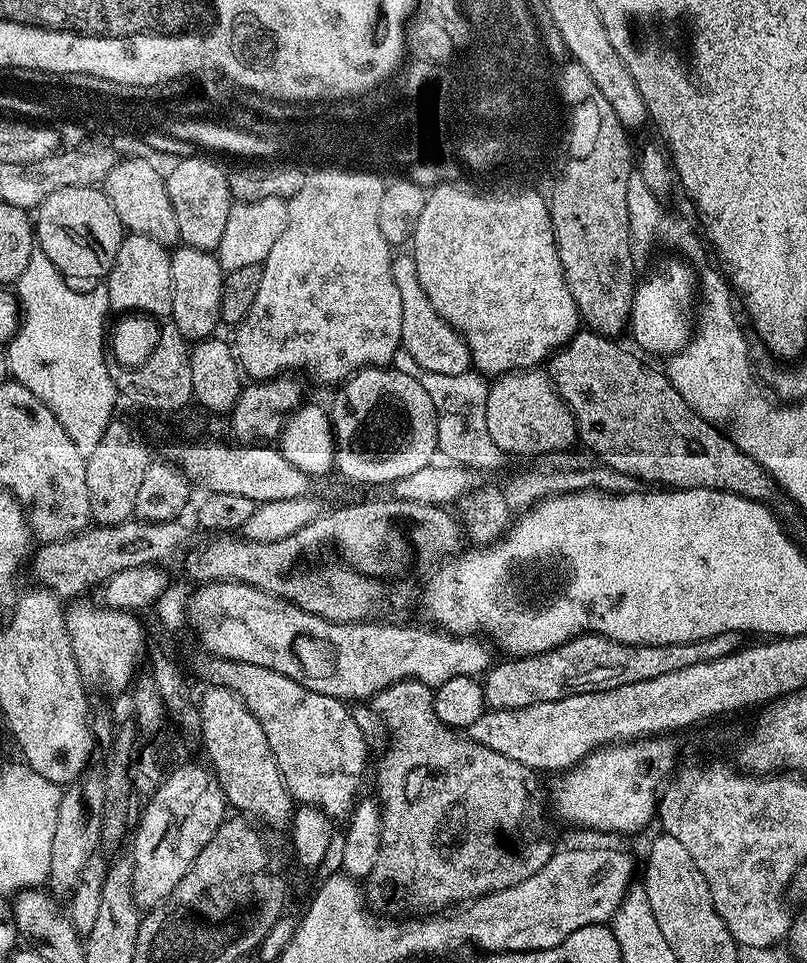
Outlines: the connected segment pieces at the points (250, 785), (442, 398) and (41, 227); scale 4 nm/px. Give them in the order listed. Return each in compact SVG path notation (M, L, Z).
M208 686L203 690L204 697L198 700L199 739L204 740L207 763L214 769L216 779L224 789L225 801L231 807L233 804L237 813L261 825L291 821L294 801L282 782L278 762L274 762L274 754L270 754L270 742L266 742L266 734L258 718L250 714L233 688Z
M401 347L395 352L391 367L399 373L414 377L429 395L430 402L434 405L435 420L438 426L437 451L447 461L480 472L496 470L501 466L503 460L506 460L506 454L490 437L486 425L485 406L490 386L478 372L469 370L458 375L426 372L422 370L418 362L415 362L410 352Z
M99 187L91 188L63 188L62 190L54 190L54 194L50 194L50 198L46 198L40 203L39 208L34 212L34 240L39 248L46 254L46 258L50 258L50 262L54 262L54 266L69 281L80 282L76 280L96 280L92 282L100 282L107 277L108 271L112 268L112 263L116 261L118 254L118 246L123 242L126 230L118 222L118 214L114 214L114 206L110 206L110 202L105 198L103 191Z

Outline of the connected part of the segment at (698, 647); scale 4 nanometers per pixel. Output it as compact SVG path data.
M723 632L698 642L650 646L649 644L623 644L617 640L608 640L604 636L591 634L575 636L573 640L567 640L565 644L559 644L557 648L539 652L536 656L504 658L501 664L500 661L493 663L482 680L484 702L489 709L514 710L522 706L534 706L538 702L554 702L558 698L566 698L583 692L614 690L618 686L626 686L630 682L642 682L646 678L658 678L658 674L670 674L670 670L686 670L686 666L694 666L698 662L717 660L728 656L737 651L736 640L738 640L737 633Z

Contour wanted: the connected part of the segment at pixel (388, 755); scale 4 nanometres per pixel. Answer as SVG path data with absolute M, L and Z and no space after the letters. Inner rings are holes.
M399 680L370 700L387 735L392 735L376 772L376 784L380 787L380 849L372 872L366 877L367 899L369 896L377 909L397 904L408 907L412 914L447 910L488 892L526 882L530 874L536 874L550 862L554 851L540 817L544 808L536 797L537 777L533 769L447 728L434 714L433 695L433 689L422 682Z

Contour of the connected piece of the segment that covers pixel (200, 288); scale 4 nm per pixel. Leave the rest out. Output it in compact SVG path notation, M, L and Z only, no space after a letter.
M177 247L171 253L170 262L170 282L172 283L172 311L170 313L171 323L178 326L178 330L184 335L184 339L189 342L197 340L207 340L209 336L217 331L216 327L221 327L220 303L222 302L222 282L225 271L216 261L215 255L210 252L203 252L197 248Z

